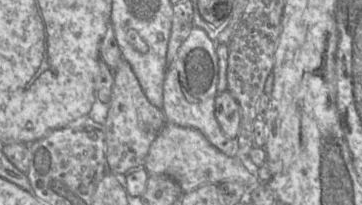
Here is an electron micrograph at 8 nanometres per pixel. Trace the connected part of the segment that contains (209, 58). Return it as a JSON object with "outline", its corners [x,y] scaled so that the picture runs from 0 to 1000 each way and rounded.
{"outline":[[[533,132],[497,224],[478,302],[461,332],[450,415],[450,551],[461,595],[552,639],[602,732],[627,761],[655,756],[655,678],[638,678],[610,634],[591,556],[602,459],[602,273],[597,210],[566,151]]]}

